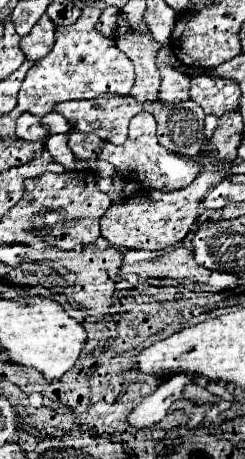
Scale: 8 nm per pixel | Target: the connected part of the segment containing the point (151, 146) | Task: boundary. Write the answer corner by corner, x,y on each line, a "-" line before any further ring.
140,113
130,121
130,131
128,139
124,145
112,145
106,143
100,151
100,159
112,163
118,171
120,177
128,181
138,181
150,189
160,189
160,191
174,191
174,189
184,189
188,183
192,183
200,171
202,165
194,161
192,157
178,155
163,148
156,139
156,121
152,113

